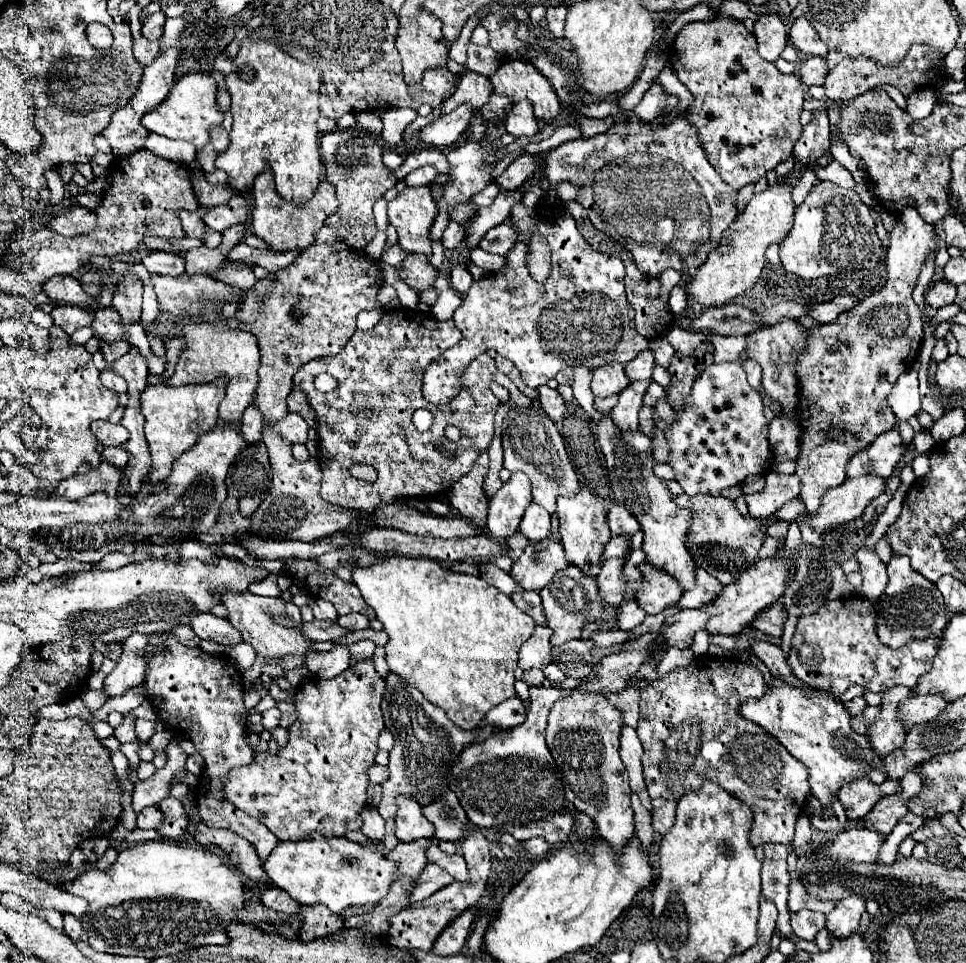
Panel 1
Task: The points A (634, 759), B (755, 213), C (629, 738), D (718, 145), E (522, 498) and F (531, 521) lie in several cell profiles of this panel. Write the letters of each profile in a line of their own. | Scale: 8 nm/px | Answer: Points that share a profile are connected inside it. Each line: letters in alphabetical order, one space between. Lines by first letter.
A C
B
D
E
F

